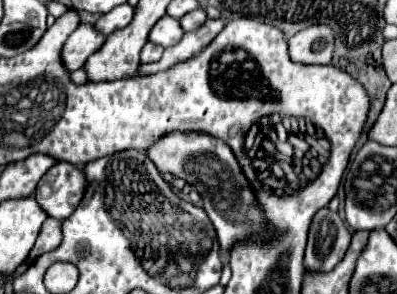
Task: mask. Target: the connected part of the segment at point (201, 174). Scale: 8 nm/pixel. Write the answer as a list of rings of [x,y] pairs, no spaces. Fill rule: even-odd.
[[[171,131],[157,139],[145,153],[161,173],[185,179],[185,183],[197,189],[203,199],[203,211],[211,219],[225,251],[231,247],[231,239],[243,239],[247,231],[255,231],[255,227],[259,227],[259,207],[255,207],[249,183],[243,171],[239,171],[233,151],[221,139],[199,131]]]

